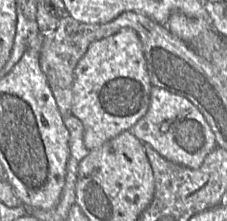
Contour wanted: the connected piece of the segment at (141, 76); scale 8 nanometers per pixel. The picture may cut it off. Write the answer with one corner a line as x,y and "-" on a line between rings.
123,28
112,36
93,42
75,67
71,107
72,115
83,124
86,148
89,151
97,149
120,133
130,130
148,110
151,87
142,43
134,29

